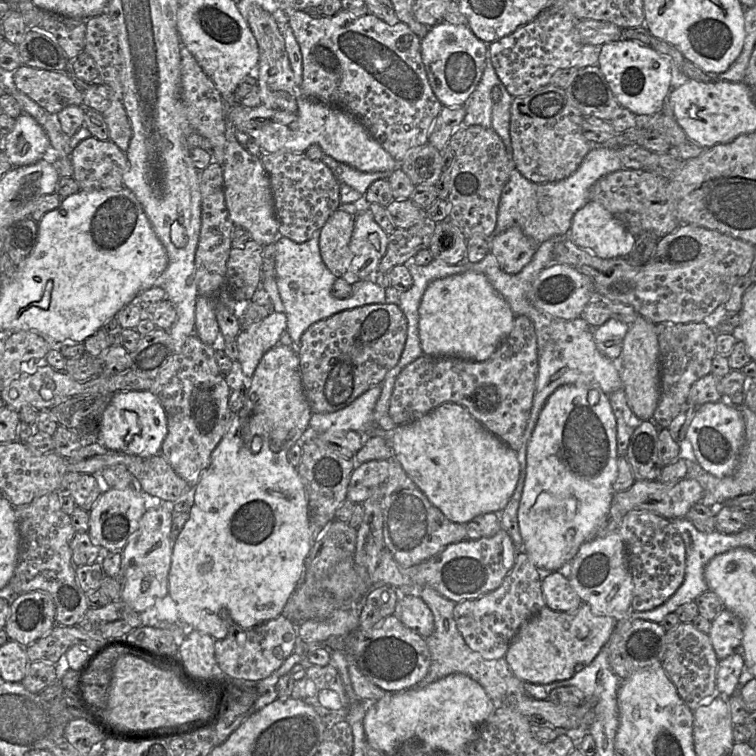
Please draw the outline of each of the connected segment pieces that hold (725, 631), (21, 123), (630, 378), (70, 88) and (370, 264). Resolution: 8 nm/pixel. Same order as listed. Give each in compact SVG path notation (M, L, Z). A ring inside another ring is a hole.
M723 608L711 621L707 635L719 660L742 653L743 623L734 612Z
M25 112L15 119L12 131L2 137L2 150L13 167L33 164L41 159L57 159L57 156L51 153L44 129Z
M639 315L629 326L617 362L627 403L641 420L652 420L660 395L659 344L656 325Z
M21 65L11 75L15 88L50 114L57 114L68 106L82 106L83 104L82 91L76 87L72 78L67 75L67 71L48 71Z
M362 201L349 243L350 265L344 279L351 285L357 281L373 279L387 246L388 235Z

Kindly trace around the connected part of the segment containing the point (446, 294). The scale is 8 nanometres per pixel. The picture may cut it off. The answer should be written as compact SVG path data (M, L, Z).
M466 271L432 281L419 306L419 338L424 355L475 362L488 360L511 334L516 315L508 302L479 272Z

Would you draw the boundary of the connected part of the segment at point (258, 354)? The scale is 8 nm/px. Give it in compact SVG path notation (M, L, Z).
M275 311L239 332L236 337L238 361L247 377L252 378L263 355L279 343L284 331L287 331L286 314Z

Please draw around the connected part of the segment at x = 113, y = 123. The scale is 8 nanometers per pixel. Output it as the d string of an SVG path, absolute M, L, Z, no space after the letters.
M111 89L113 101L108 110L102 115L109 132L109 140L114 142L124 153L129 148L132 137L130 121L126 115L121 100L116 97L115 89Z

